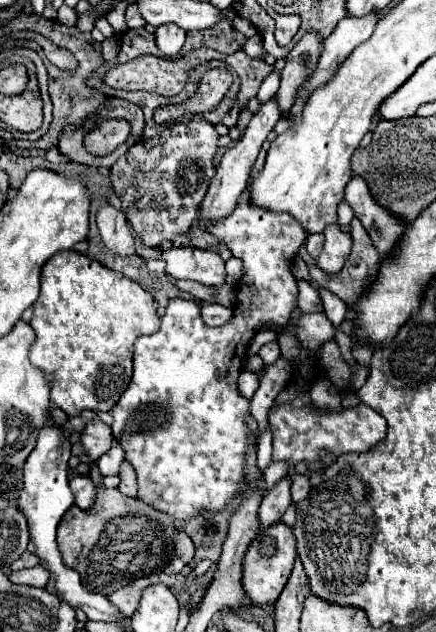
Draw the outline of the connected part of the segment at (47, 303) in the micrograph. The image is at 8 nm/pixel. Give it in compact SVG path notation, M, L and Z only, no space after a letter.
M60 251L60 253L56 253L56 255L44 265L40 283L42 283L40 297L38 297L38 301L34 303L34 317L32 317L32 321L30 321L30 325L32 325L34 333L36 333L36 339L34 339L34 343L30 345L28 357L30 357L32 365L38 365L38 367L46 373L46 377L48 377L48 381L50 381L50 399L52 399L52 403L54 403L56 407L60 407L66 415L80 415L84 409L90 409L90 411L110 411L110 409L118 403L118 399L120 399L120 395L126 391L126 387L130 385L130 379L132 379L132 345L134 345L136 337L140 337L140 335L152 335L152 333L156 333L158 327L160 327L160 319L158 319L158 315L156 315L156 307L154 307L152 295L150 295L148 291L144 291L138 283L126 279L124 275L118 275L116 271L106 269L102 263L90 259L90 257L82 255L82 253L76 253L76 251Z

